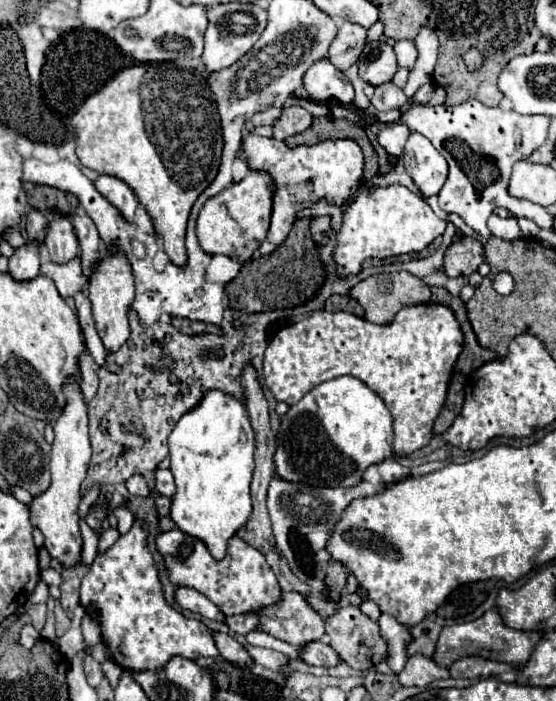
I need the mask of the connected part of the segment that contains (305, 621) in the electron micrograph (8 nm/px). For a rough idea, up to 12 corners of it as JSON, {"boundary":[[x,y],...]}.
{"boundary":[[297,592],[227,616],[237,634],[263,630],[293,646],[321,640],[323,620]]}

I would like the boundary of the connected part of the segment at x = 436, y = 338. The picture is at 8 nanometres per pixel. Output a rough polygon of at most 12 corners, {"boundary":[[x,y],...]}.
{"boundary":[[447,306],[391,324],[317,310],[263,358],[277,402],[351,374],[433,438],[463,334]]}

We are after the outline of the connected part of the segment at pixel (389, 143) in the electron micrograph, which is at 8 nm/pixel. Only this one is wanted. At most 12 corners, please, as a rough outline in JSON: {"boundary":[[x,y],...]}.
{"boundary":[[405,124],[385,128],[379,140],[383,148],[403,148],[409,138]]}

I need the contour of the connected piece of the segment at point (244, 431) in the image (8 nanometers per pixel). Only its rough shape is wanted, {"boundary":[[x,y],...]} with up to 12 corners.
{"boundary":[[219,390],[169,436],[171,520],[223,560],[255,434]]}

